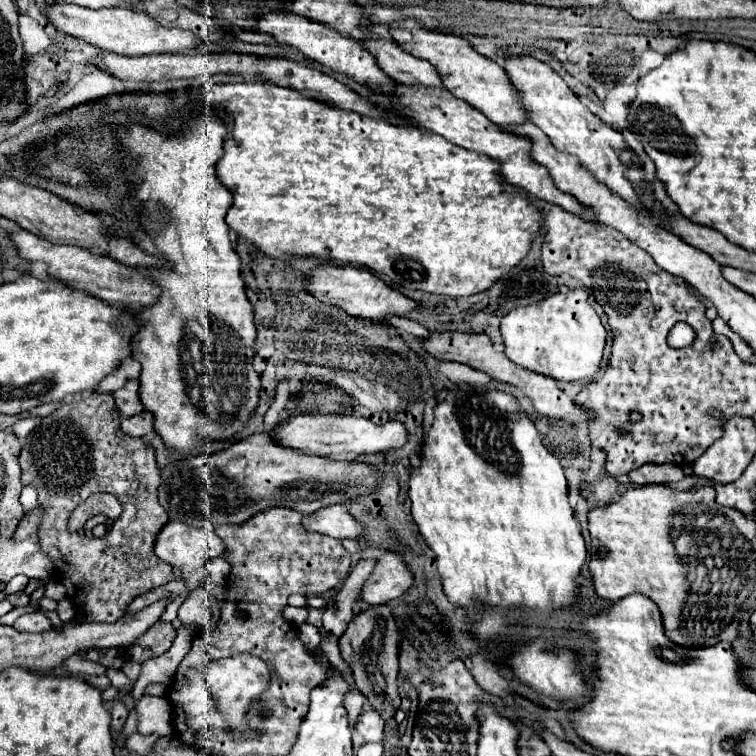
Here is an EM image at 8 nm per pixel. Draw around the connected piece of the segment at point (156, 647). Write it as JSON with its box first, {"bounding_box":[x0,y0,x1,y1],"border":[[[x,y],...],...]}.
{"bounding_box":[132,623,176,657],"border":[[[156,623],[152,629],[148,629],[144,635],[138,637],[132,645],[140,645],[144,649],[150,649],[154,657],[160,657],[172,647],[172,641],[176,639],[176,629],[172,623]]]}

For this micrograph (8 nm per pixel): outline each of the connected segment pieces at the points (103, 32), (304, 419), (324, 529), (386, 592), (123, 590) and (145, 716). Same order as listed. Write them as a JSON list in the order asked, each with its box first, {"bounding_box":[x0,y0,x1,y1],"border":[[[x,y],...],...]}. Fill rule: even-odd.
[{"bounding_box":[46,3,198,55],"border":[[[50,3],[46,7],[48,21],[56,27],[56,31],[64,35],[72,35],[86,43],[92,43],[104,51],[120,53],[120,55],[148,55],[148,53],[186,53],[198,47],[198,37],[192,31],[184,29],[166,29],[158,25],[152,17],[144,13],[136,13],[122,7],[108,7],[108,9],[88,9],[80,5],[64,5],[64,3]]]},{"bounding_box":[270,413,406,459],"border":[[[304,413],[284,419],[276,425],[270,435],[278,445],[288,449],[298,449],[302,453],[314,453],[322,457],[336,457],[336,459],[356,459],[364,453],[380,453],[390,447],[402,447],[406,443],[406,429],[398,421],[388,421],[386,425],[374,425],[372,421],[360,415],[324,415],[324,413]]]},{"bounding_box":[302,505,362,539],"border":[[[334,505],[318,509],[312,515],[306,515],[302,521],[304,529],[322,533],[334,539],[356,539],[362,533],[362,525],[350,517],[346,505]]]},{"bounding_box":[360,553,412,605],"border":[[[384,553],[366,579],[360,597],[368,605],[384,605],[412,587],[412,573],[396,553]]]},{"bounding_box":[20,393,174,623],"border":[[[90,393],[80,401],[60,405],[54,413],[40,419],[38,427],[22,439],[20,469],[22,485],[34,485],[38,491],[38,505],[44,507],[38,531],[40,549],[54,563],[54,571],[66,579],[66,597],[76,607],[76,623],[114,623],[124,615],[124,609],[128,609],[128,601],[134,601],[140,593],[156,589],[174,578],[174,569],[154,555],[154,541],[160,529],[168,523],[168,515],[156,495],[160,469],[154,459],[154,447],[120,431],[120,413],[116,411],[112,393]],[[72,471],[90,471],[90,477],[80,487],[72,489]],[[92,493],[112,493],[124,507],[112,529],[100,539],[88,539],[66,529],[66,517],[72,513],[74,503],[82,503],[82,499],[88,499]]]},{"bounding_box":[134,697,173,736],"border":[[[140,697],[134,701],[134,711],[138,717],[138,733],[153,733],[166,736],[173,732],[172,706],[164,697]]]}]

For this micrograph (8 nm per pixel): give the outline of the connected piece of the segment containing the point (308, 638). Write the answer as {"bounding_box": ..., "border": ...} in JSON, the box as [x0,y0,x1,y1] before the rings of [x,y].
{"bounding_box":[298,623,322,653],"border":[[[308,623],[300,625],[298,627],[298,637],[306,645],[308,651],[314,651],[314,653],[320,651],[320,639],[322,639],[322,635],[320,635],[320,631],[314,625],[308,625]]]}

